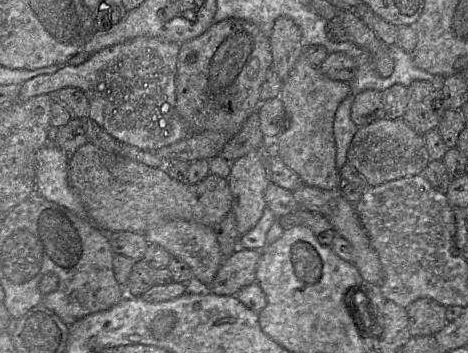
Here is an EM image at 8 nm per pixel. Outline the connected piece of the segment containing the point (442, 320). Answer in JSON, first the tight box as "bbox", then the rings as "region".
{"bbox":[406,298,448,337],"region":[[[430,298],[414,301],[406,311],[412,337],[435,335],[448,323],[446,307]]]}

